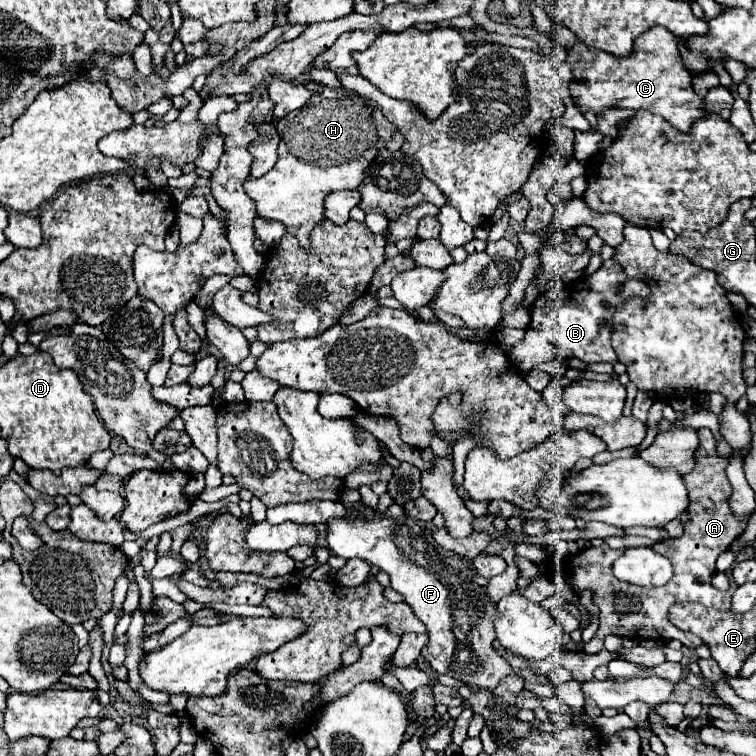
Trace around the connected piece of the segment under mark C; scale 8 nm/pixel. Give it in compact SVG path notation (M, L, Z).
M651 27L647 35L641 35L635 41L633 53L629 57L615 59L611 59L609 53L575 43L575 47L567 51L567 63L573 73L573 81L569 85L573 105L581 113L593 111L595 115L607 109L645 109L659 113L675 129L687 133L691 129L691 121L701 115L705 105L703 99L693 91L693 75L683 67L681 55L677 51L679 41L681 39L671 35L671 31L665 27Z

